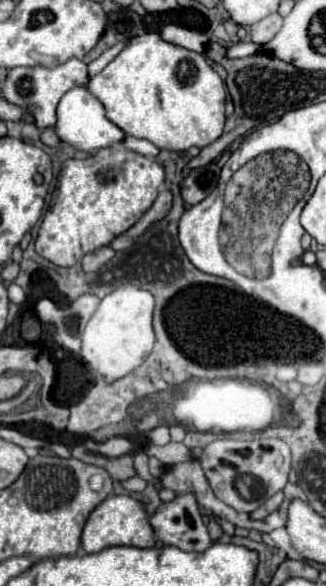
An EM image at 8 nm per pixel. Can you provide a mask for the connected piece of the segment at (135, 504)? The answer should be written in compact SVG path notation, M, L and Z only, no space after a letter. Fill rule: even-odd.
M109 496L91 512L91 516L83 528L81 546L87 554L99 552L109 546L153 548L155 546L155 532L149 522L149 516L145 512L145 504L133 496Z

